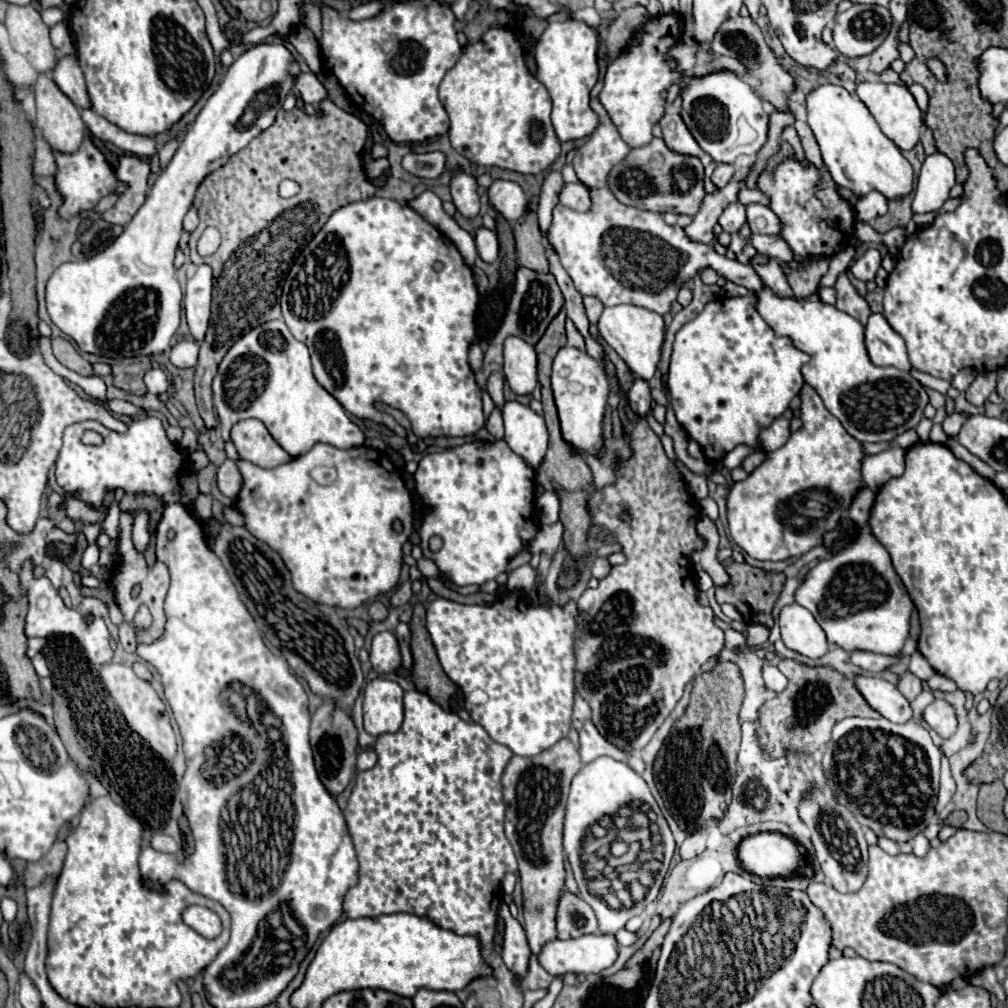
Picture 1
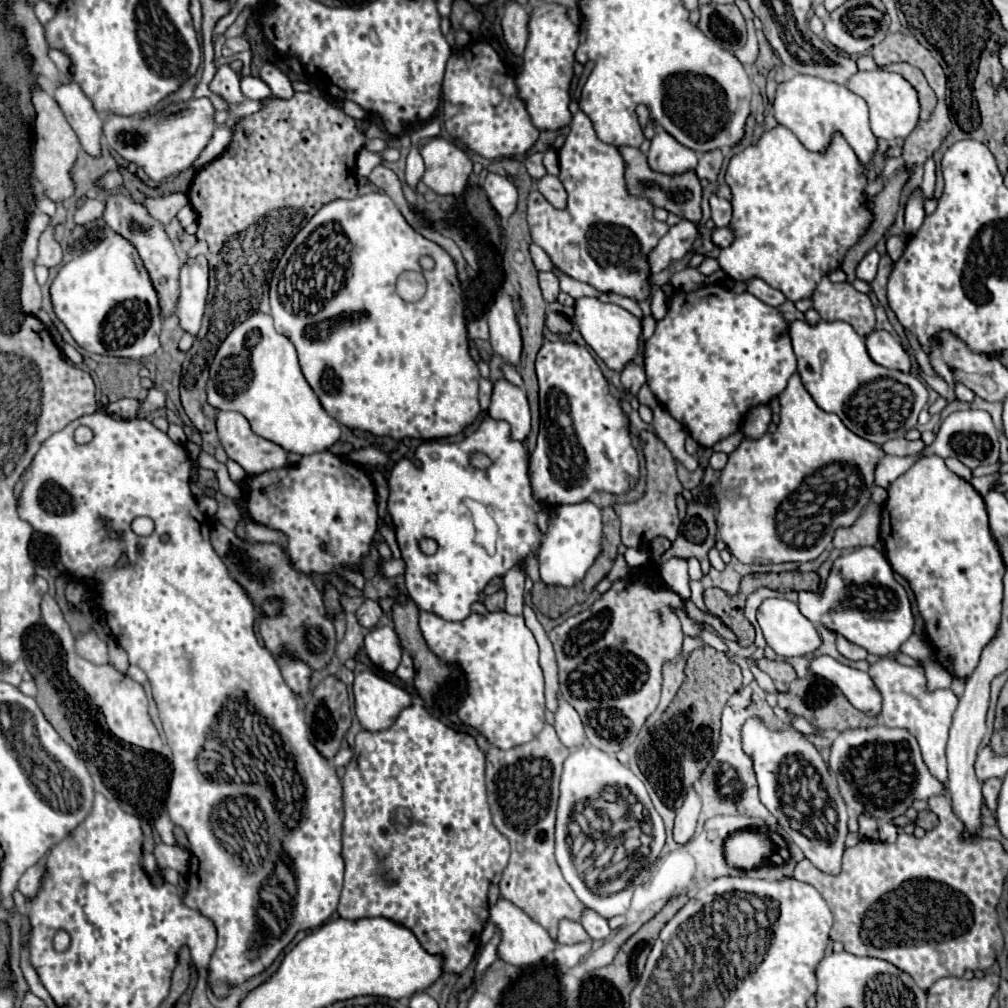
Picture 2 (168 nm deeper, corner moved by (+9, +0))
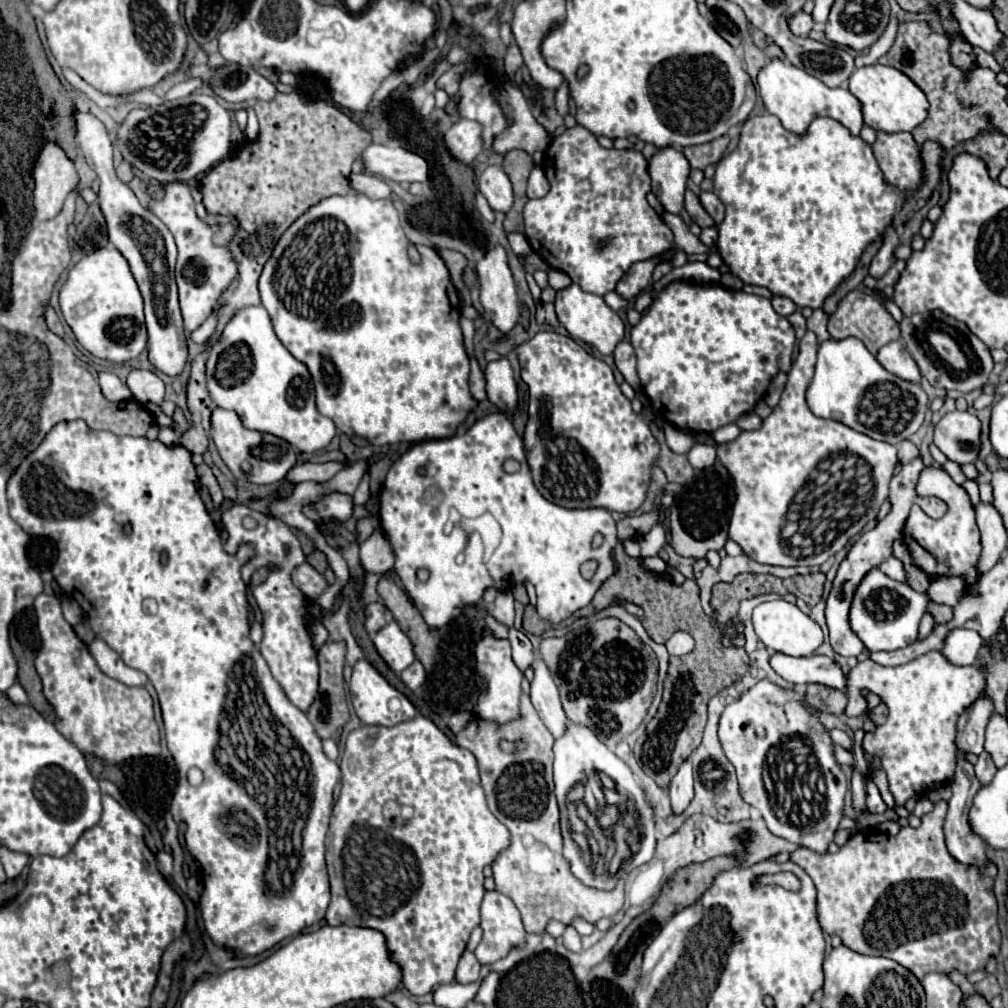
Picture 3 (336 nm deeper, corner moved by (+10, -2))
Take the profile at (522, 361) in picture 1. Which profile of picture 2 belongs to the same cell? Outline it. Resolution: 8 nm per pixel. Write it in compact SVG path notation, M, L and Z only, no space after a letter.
M496 294L490 310L488 310L488 326L490 326L490 344L492 350L502 356L508 364L516 366L522 352L520 326L514 312L514 300L510 294Z

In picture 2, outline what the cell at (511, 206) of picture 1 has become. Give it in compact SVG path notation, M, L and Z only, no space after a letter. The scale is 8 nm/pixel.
M488 172L486 180L484 180L484 192L488 196L488 202L500 214L502 220L506 220L506 218L512 216L512 212L516 210L518 192L516 192L514 184L506 176Z

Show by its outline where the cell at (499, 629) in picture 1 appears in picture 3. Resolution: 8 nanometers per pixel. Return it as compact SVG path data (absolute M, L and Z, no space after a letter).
M485 626L477 644L475 644L475 664L477 664L477 674L485 682L479 694L479 700L473 708L473 714L479 718L493 722L493 724L507 724L511 720L521 718L519 706L521 706L521 682L525 674L517 668L511 656L511 642L507 638L495 638L495 634Z

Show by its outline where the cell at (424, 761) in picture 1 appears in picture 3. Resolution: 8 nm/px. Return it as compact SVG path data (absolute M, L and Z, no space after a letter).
M419 714L411 720L405 720L405 722L399 722L397 726L391 726L391 728L361 726L361 728L353 730L347 738L345 752L341 758L341 774L343 774L343 788L341 788L339 800L335 802L327 842L325 842L327 844L325 858L327 858L329 880L331 880L331 904L329 904L329 910L325 916L327 924L329 926L347 924L347 926L365 926L365 928L381 930L387 938L387 946L389 946L391 954L401 964L403 986L415 996L429 994L431 990L435 990L435 986L455 982L455 970L457 970L457 964L465 952L469 936L471 936L473 928L477 928L481 922L479 908L481 908L481 902L485 896L483 868L493 866L495 858L505 848L509 848L509 842L511 842L509 830L505 830L505 826L501 826L501 822L497 822L497 818L489 812L489 808L485 804L485 794L483 794L483 786L481 786L481 778L479 778L477 758L469 750L451 742L445 736L445 732L441 732L429 718Z

